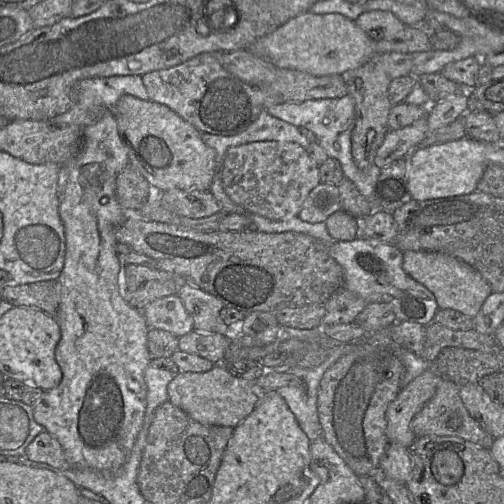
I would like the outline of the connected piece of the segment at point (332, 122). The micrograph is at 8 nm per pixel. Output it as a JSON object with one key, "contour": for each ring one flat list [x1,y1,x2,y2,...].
{"contour":[[350,94,340,98,313,99,303,102,285,102,268,107,266,111,271,116,295,125,296,127,304,127,310,130,316,136,317,143,326,151,328,156,337,159,340,162,344,178,351,180,357,186,360,193,370,200,375,207,376,185,381,174,381,168,373,163,367,171,361,171,353,160,351,153,351,134,355,126,355,101]]}

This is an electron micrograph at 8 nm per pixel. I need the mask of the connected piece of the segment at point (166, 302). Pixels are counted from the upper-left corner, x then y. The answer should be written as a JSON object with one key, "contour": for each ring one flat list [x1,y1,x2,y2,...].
{"contour":[[177,294,153,301,142,313,150,328,170,332,178,338,194,331,192,318]]}

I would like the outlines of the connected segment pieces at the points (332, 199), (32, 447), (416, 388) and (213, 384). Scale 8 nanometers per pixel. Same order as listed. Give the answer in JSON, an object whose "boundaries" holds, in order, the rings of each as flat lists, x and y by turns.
{"boundaries":[[[320,182,305,199,298,217,309,223,325,222,337,210,340,210,338,185]],[[43,431,35,437,25,449,24,456,33,462,47,464,55,472,72,469,61,444,47,431]],[[427,370,403,387,386,411,386,434,390,443,410,448,417,438,411,429,411,421,423,406,434,396,442,377,434,370]],[[223,363,214,364,213,368,206,372,180,372,167,386,168,401,202,425,235,428,253,412,260,401,261,394,256,391,256,380,257,377,247,380,231,375,223,367]]]}

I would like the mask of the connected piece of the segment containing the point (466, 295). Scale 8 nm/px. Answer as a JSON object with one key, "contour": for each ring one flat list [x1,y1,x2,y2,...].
{"contour":[[405,251,403,269,435,296,439,309,457,310,475,318,486,298,493,292,479,271,466,262,442,252]]}

